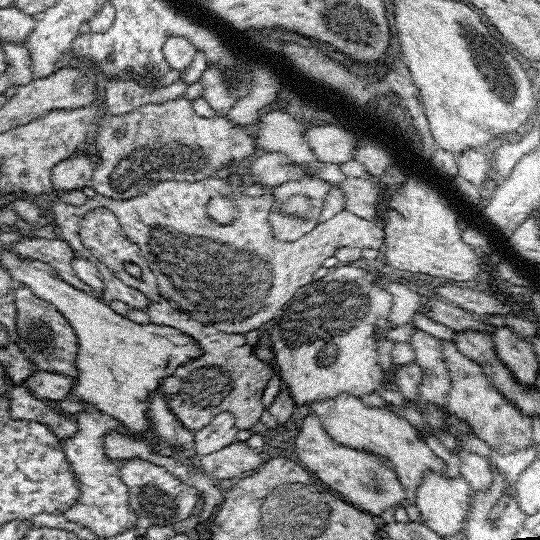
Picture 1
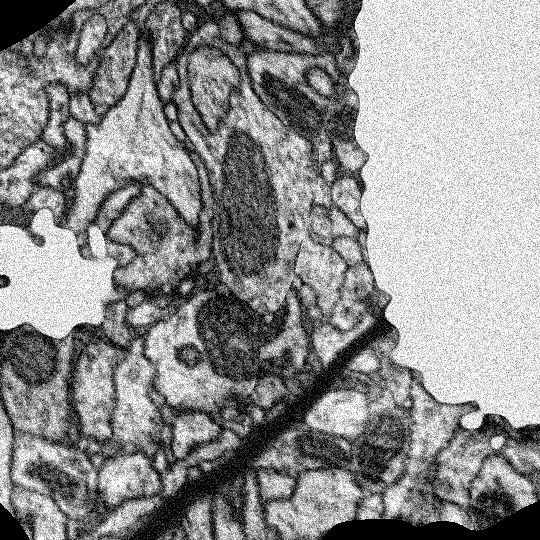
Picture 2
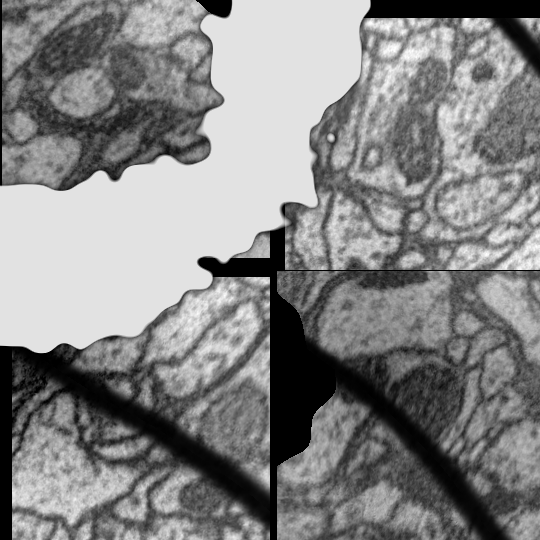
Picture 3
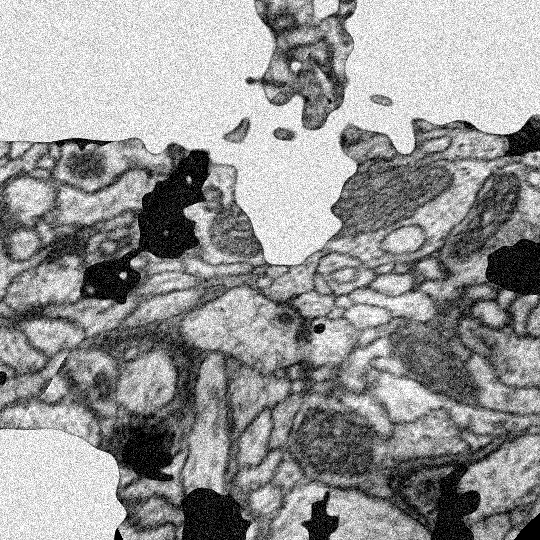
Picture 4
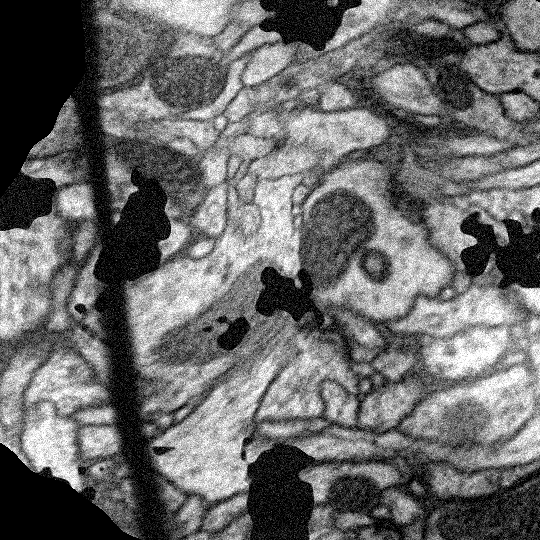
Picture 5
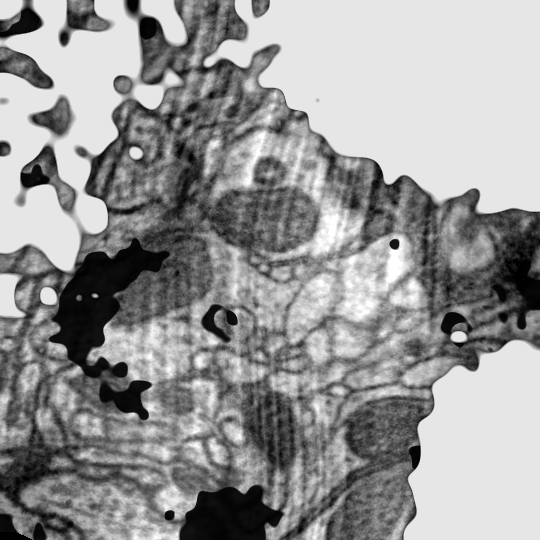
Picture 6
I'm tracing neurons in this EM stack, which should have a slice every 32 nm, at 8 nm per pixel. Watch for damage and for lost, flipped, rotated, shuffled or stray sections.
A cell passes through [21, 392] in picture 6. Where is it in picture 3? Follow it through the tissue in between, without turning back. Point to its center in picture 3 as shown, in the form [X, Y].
[417, 218]

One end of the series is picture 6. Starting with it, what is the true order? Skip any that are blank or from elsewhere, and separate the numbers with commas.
6, 5, 2, 3, 1, 4

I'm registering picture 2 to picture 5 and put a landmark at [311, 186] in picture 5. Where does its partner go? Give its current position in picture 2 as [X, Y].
[307, 315]

